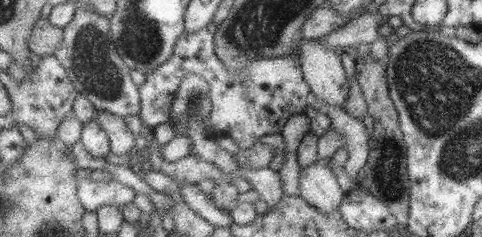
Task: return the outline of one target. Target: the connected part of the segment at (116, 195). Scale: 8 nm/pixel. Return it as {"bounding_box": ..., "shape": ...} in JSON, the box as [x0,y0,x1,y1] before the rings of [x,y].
{"bounding_box":[78,179,136,211],"shape":[[[115,179],[110,182],[98,181],[84,183],[78,195],[87,211],[98,211],[104,205],[118,205],[120,209],[133,205],[136,191],[132,187],[122,185]]]}

